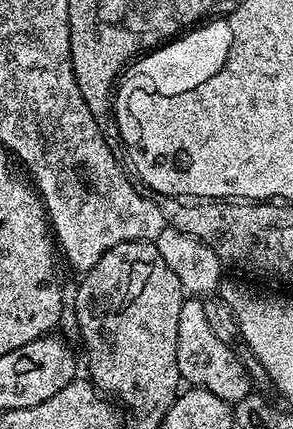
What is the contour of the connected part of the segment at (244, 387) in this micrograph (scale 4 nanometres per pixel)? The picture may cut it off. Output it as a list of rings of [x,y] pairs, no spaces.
[[[185,299],[182,314],[178,314],[178,370],[181,381],[205,388],[210,394],[229,402],[246,398],[254,385],[244,368],[243,359],[239,355],[236,357],[236,351],[233,345],[222,342],[222,338],[210,330],[203,299]]]

